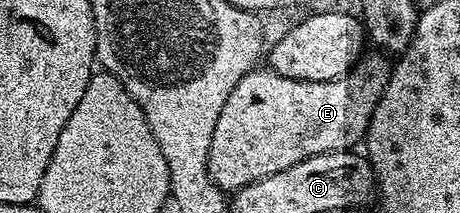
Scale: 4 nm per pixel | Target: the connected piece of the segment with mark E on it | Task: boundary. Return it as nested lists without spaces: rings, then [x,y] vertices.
[[[364,53],[348,74],[320,82],[293,80],[270,68],[249,71],[237,84],[237,88],[229,92],[229,100],[225,100],[221,116],[217,116],[217,128],[213,128],[213,144],[209,144],[207,167],[215,185],[224,192],[234,192],[265,176],[285,172],[285,168],[309,156],[358,147],[358,142],[360,145],[367,137],[371,117],[385,92],[385,84],[389,84],[393,65],[392,59],[386,53],[374,53]]]

